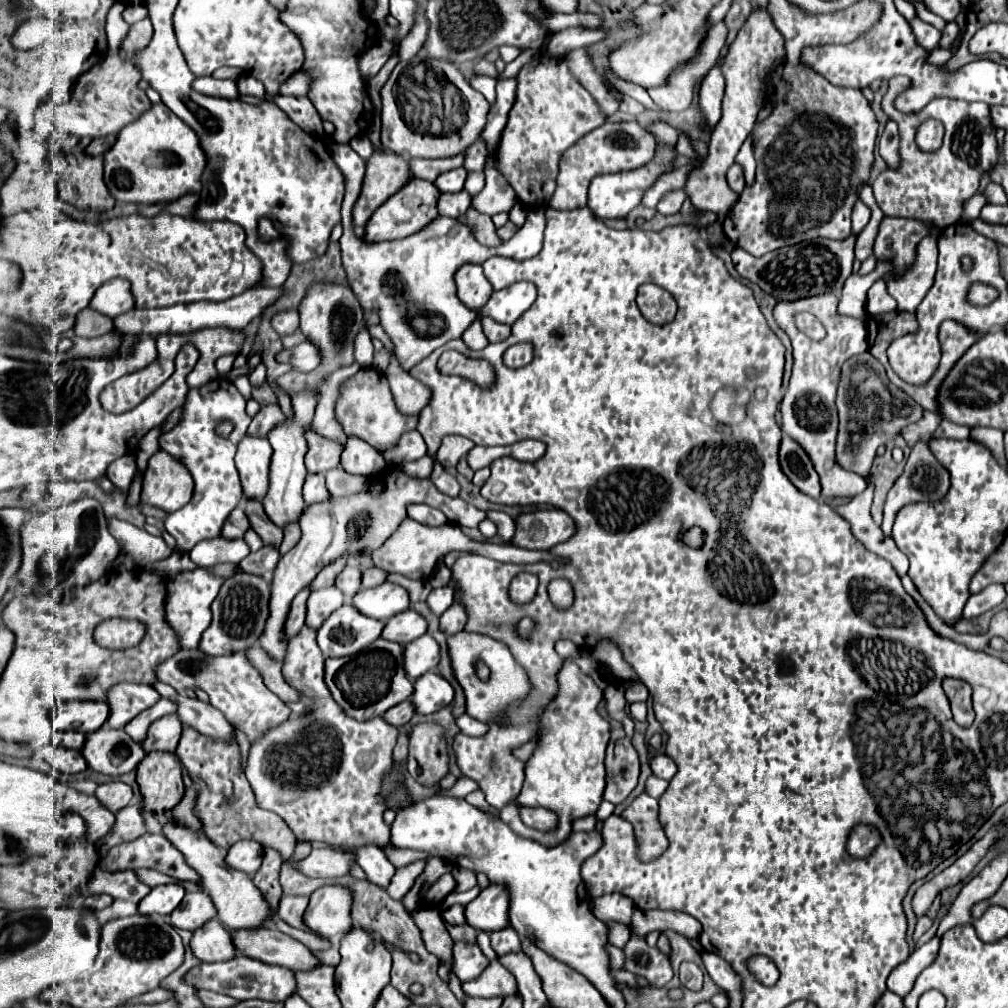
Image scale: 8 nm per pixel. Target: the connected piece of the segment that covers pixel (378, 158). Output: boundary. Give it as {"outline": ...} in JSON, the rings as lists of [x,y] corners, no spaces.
{"outline":[[[375,150],[375,154],[367,160],[365,182],[353,206],[353,226],[363,228],[371,214],[399,188],[403,188],[409,176],[411,170],[405,160],[401,160],[393,152]]]}

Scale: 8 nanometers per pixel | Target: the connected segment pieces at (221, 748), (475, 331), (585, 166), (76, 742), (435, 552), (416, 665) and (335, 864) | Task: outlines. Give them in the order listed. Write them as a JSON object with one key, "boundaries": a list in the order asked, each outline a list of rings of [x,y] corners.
{"boundaries":[[[[185,728],[175,754],[185,764],[191,778],[201,784],[197,810],[203,822],[203,830],[213,844],[229,850],[239,840],[255,840],[261,842],[263,846],[279,850],[283,860],[289,860],[293,856],[295,848],[293,832],[285,826],[283,820],[279,820],[277,814],[259,808],[255,802],[253,790],[243,770],[239,768],[239,744],[219,742]]],[[[475,320],[465,332],[463,332],[463,342],[465,342],[465,346],[467,348],[471,348],[471,350],[483,350],[489,342],[487,342],[487,338],[485,338],[485,334],[483,334],[483,330],[481,330],[481,322],[479,320]]],[[[605,122],[603,126],[595,128],[591,134],[585,134],[567,154],[563,154],[559,162],[559,176],[557,176],[557,188],[551,196],[549,206],[557,210],[575,210],[587,204],[587,188],[591,178],[599,174],[613,174],[623,170],[635,170],[639,166],[645,166],[655,158],[655,140],[649,132],[645,132],[643,126],[637,122],[625,122],[625,124],[613,124]]],[[[55,732],[53,734],[53,744],[57,746],[81,750],[83,742],[85,742],[85,734],[79,734],[79,732]]],[[[405,518],[399,528],[391,534],[391,538],[387,538],[387,542],[373,550],[371,558],[373,558],[373,564],[379,566],[381,570],[387,570],[387,572],[397,572],[397,574],[403,574],[411,580],[429,580],[429,576],[433,574],[433,568],[437,564],[437,558],[451,552],[451,550],[461,550],[461,552],[471,552],[471,554],[479,554],[479,556],[485,556],[485,558],[493,558],[493,560],[499,560],[499,562],[513,562],[513,564],[532,564],[535,562],[547,561],[555,562],[557,558],[553,556],[549,551],[535,551],[527,550],[523,548],[517,548],[513,544],[495,544],[495,542],[479,542],[479,540],[473,540],[469,536],[465,536],[459,526],[453,526],[453,524],[445,524],[445,526],[439,526],[439,528],[429,528],[425,524],[419,524],[411,518]]],[[[423,634],[415,642],[409,642],[403,652],[403,668],[407,670],[407,678],[415,682],[425,672],[433,670],[439,664],[439,646],[429,636]]],[[[313,848],[311,854],[299,862],[293,864],[299,872],[303,872],[309,878],[341,878],[351,874],[351,866],[355,864],[355,854],[339,852],[333,848]]]]}

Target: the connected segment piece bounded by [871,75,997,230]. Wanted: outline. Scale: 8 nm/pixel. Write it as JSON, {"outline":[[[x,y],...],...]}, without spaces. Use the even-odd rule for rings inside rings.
{"outline":[[[895,76],[889,80],[889,90],[883,96],[883,112],[899,126],[899,166],[885,168],[871,184],[875,200],[885,216],[903,216],[935,222],[937,228],[947,228],[961,218],[961,206],[979,188],[979,178],[997,162],[997,138],[991,122],[989,106],[983,102],[959,102],[951,98],[937,98],[919,114],[901,116],[893,108],[893,100],[899,92],[911,84],[907,76]],[[927,118],[941,120],[945,126],[945,142],[937,152],[921,152],[915,142],[915,130]]]}

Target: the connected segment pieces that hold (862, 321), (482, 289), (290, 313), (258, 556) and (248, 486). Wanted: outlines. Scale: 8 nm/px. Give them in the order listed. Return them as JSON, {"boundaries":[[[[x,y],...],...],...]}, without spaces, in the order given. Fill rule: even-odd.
{"boundaries":[[[[832,293],[821,294],[821,296],[811,296],[811,298],[803,298],[803,300],[795,300],[795,302],[779,302],[773,310],[773,316],[777,320],[777,324],[787,332],[787,336],[791,338],[793,344],[793,376],[789,380],[789,388],[787,394],[781,402],[781,414],[783,414],[783,432],[791,438],[795,438],[795,442],[799,442],[799,446],[803,446],[803,450],[807,450],[819,478],[821,478],[821,488],[823,488],[823,496],[827,498],[851,498],[859,492],[865,490],[865,480],[859,474],[847,472],[843,470],[837,462],[835,462],[835,436],[837,436],[837,408],[835,408],[835,390],[837,390],[837,368],[853,354],[859,354],[863,350],[867,350],[867,319],[865,314],[860,318],[854,318],[839,314],[838,310],[839,298]],[[799,312],[809,312],[813,314],[823,328],[827,330],[827,336],[819,342],[813,342],[811,338],[807,338],[803,332],[797,330],[795,326],[795,314]]],[[[475,264],[461,266],[455,272],[455,284],[457,284],[459,300],[463,304],[471,306],[473,310],[475,308],[481,308],[489,300],[489,296],[493,292],[491,290],[491,284],[483,276],[483,268],[481,266],[475,266]]],[[[281,310],[271,318],[271,326],[277,334],[293,334],[299,326],[299,314],[295,310]]],[[[263,546],[257,552],[251,552],[245,560],[241,560],[241,570],[255,574],[255,576],[269,576],[279,562],[279,548],[277,546]]],[[[245,434],[243,442],[239,442],[239,450],[235,454],[235,464],[241,476],[243,494],[247,498],[263,498],[267,494],[267,474],[271,460],[271,444],[267,438],[253,438]]]]}

